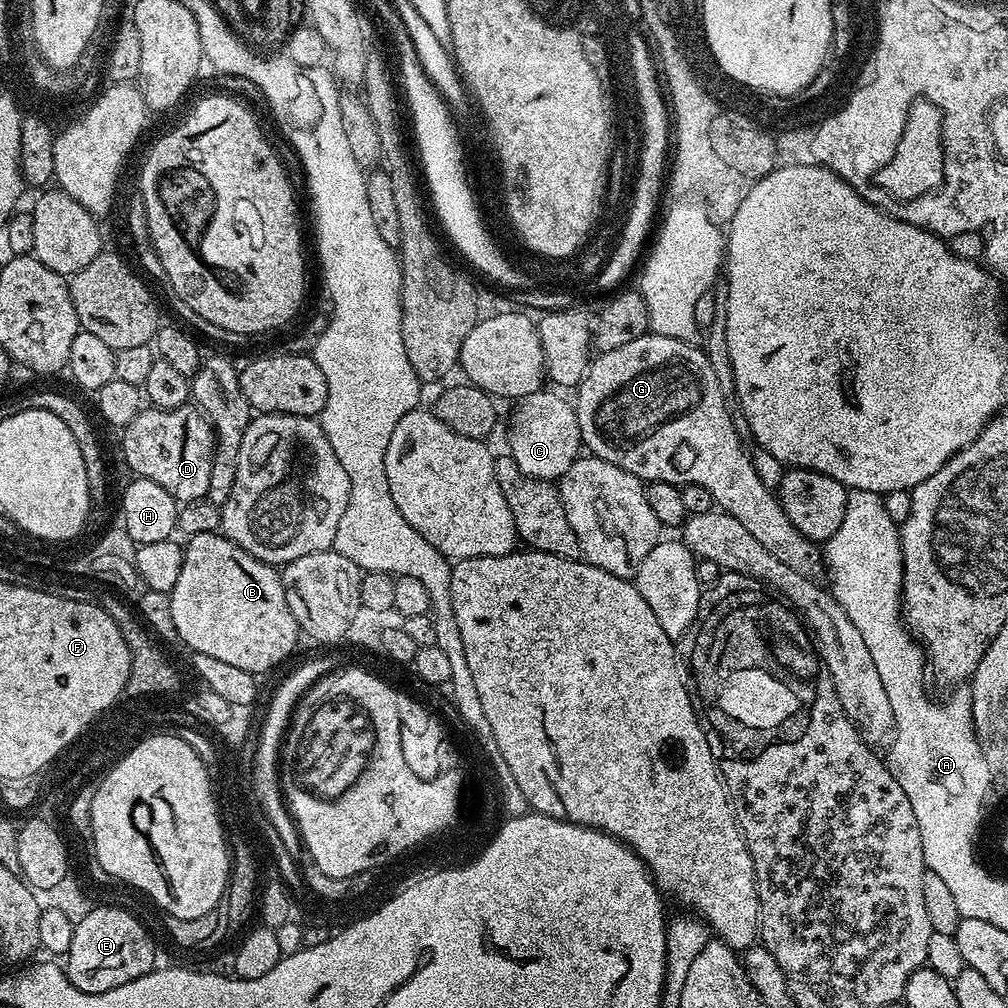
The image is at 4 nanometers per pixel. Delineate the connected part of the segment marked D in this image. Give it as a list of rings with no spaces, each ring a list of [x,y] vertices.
[[[191,403],[174,410],[145,407],[123,429],[122,460],[139,479],[158,482],[178,502],[203,501],[210,486],[212,461],[218,452],[216,433],[208,417]]]

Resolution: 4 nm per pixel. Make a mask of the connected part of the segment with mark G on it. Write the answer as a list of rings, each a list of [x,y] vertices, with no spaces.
[[[649,331],[634,338],[634,342],[626,342],[626,346],[599,353],[574,389],[574,407],[583,447],[591,455],[614,462],[614,466],[634,474],[642,482],[657,480],[677,486],[693,484],[710,490],[713,505],[738,518],[738,522],[742,522],[742,526],[746,526],[746,530],[750,530],[750,534],[754,534],[774,558],[786,562],[786,566],[798,570],[798,574],[819,581],[826,569],[817,541],[800,533],[790,518],[786,518],[777,493],[763,485],[762,478],[755,472],[749,449],[744,449],[740,432],[728,413],[716,368],[708,361],[707,354],[694,345],[687,340],[666,338]]]

